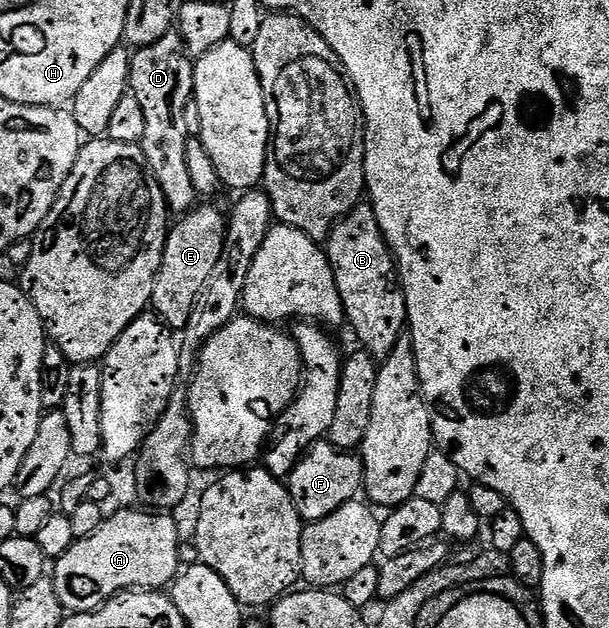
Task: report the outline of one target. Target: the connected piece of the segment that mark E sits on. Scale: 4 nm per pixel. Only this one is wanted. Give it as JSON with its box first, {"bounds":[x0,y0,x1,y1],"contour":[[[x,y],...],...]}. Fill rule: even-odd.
{"bounds":[151,203,227,331],"contour":[[[205,203],[191,209],[172,226],[165,241],[163,263],[157,273],[157,282],[153,288],[151,309],[166,326],[173,331],[184,331],[197,310],[197,300],[205,292],[211,279],[211,271],[225,250],[225,232],[227,217],[215,206]],[[202,208],[202,209],[201,209]],[[154,309],[154,310],[153,310]]]}

